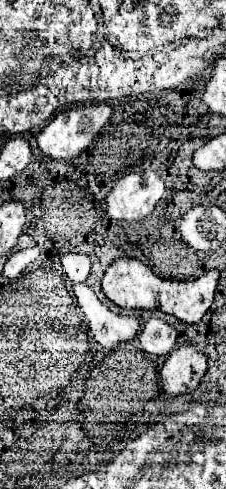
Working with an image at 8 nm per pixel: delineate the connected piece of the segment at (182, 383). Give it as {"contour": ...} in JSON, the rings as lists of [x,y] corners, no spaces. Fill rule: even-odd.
{"contour":[[[191,344],[175,350],[161,368],[163,390],[169,396],[193,392],[207,372],[207,358]]]}

